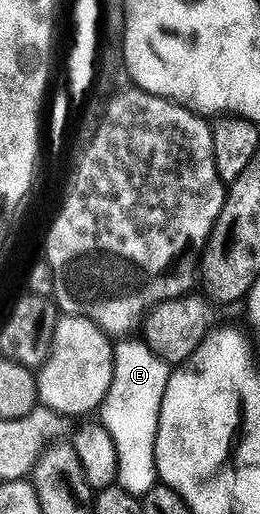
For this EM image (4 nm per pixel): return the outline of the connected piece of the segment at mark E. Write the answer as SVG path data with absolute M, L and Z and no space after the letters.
M123 338L114 345L115 373L110 397L101 412L101 427L115 443L116 458L121 462L122 483L146 489L157 480L155 443L159 433L161 402L171 375L169 365L153 353L149 345L142 339L131 339L135 338Z

